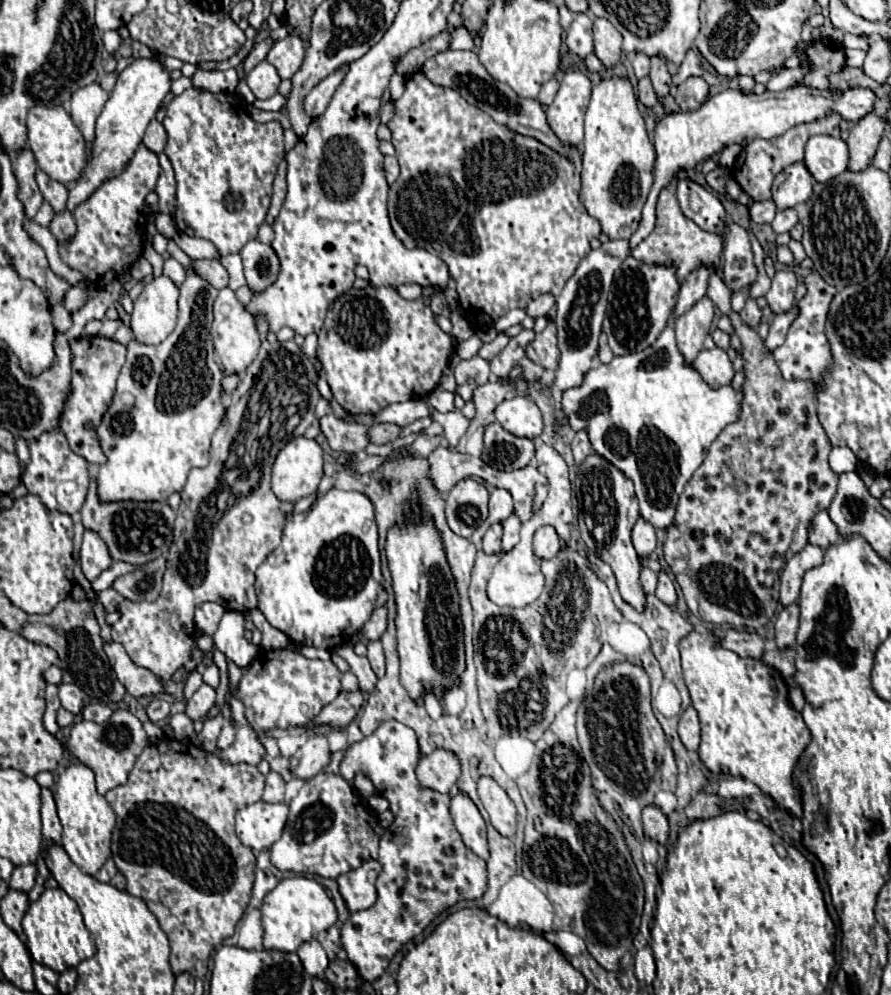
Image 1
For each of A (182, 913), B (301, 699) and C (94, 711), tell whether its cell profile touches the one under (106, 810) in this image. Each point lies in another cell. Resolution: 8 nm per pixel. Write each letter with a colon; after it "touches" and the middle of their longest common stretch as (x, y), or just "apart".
A: touches (114, 823)
B: apart
C: apart

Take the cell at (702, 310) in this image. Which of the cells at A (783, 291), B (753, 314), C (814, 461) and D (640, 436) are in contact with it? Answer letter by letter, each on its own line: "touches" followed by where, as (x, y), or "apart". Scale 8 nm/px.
A: apart
B: apart
C: touches (711, 302)
D: touches (677, 346)

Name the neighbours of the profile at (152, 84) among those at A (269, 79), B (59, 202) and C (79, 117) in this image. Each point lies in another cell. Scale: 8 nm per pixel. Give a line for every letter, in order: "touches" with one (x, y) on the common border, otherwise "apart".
A: apart
B: touches (67, 197)
C: touches (95, 127)

